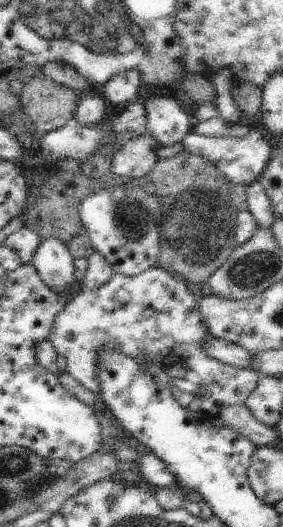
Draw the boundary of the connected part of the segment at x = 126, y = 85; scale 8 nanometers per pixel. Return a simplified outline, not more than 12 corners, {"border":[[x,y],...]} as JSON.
{"border":[[136,69],[114,75],[103,89],[109,106],[135,102]]}

